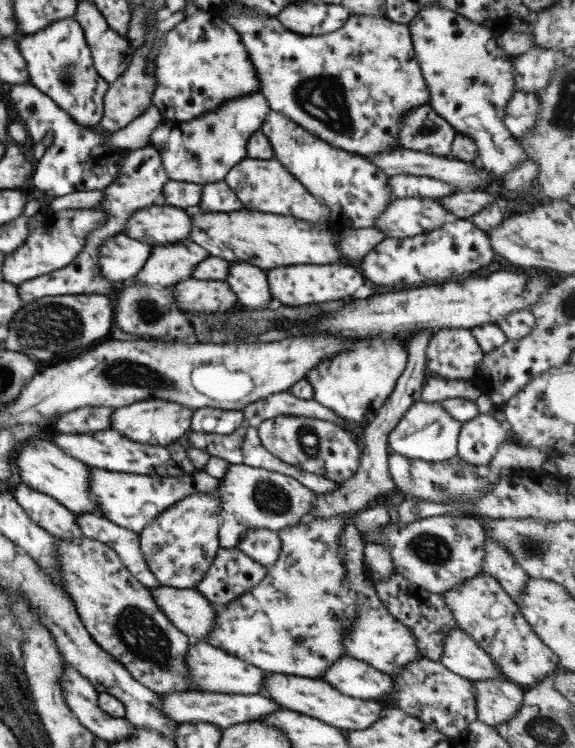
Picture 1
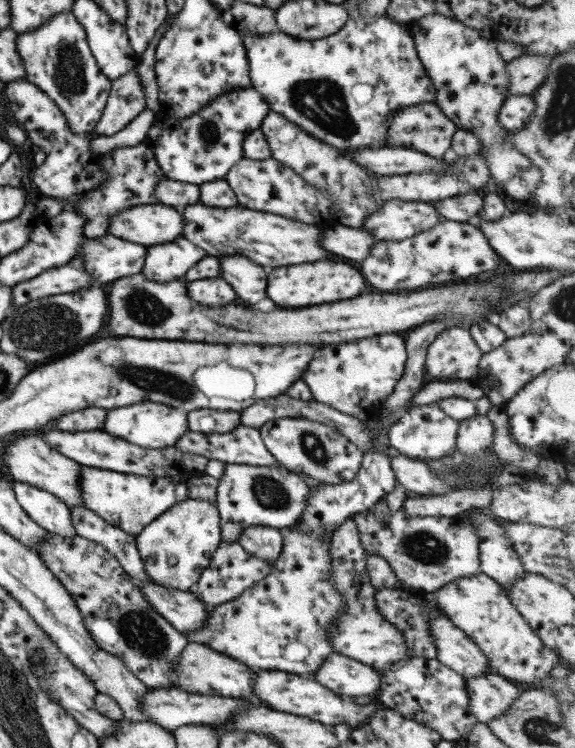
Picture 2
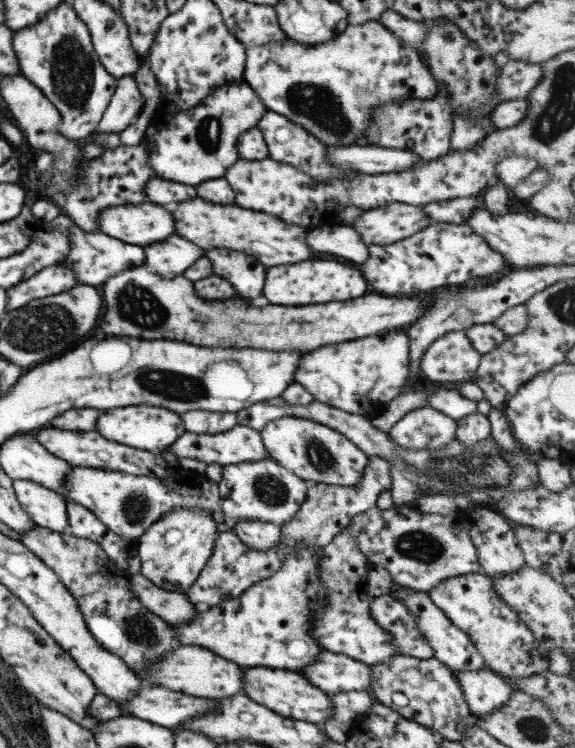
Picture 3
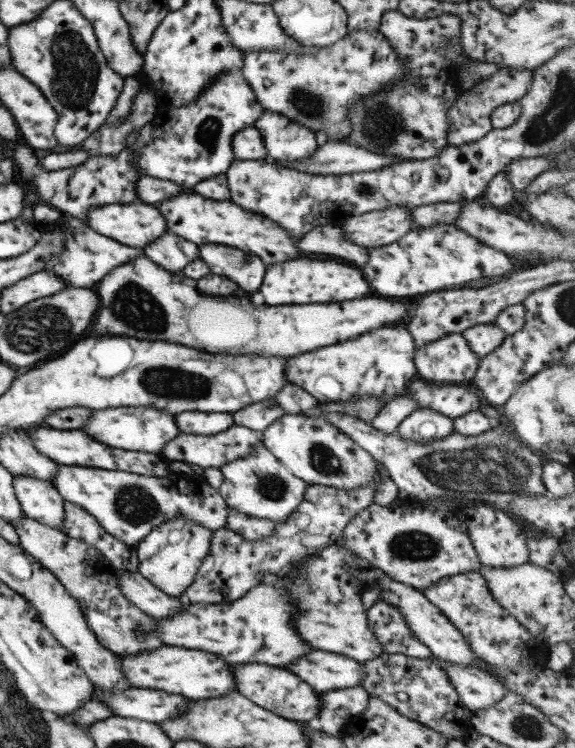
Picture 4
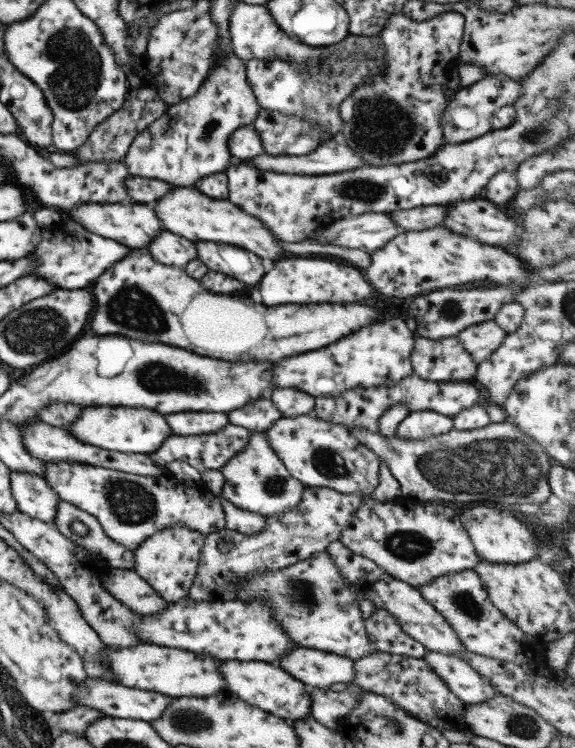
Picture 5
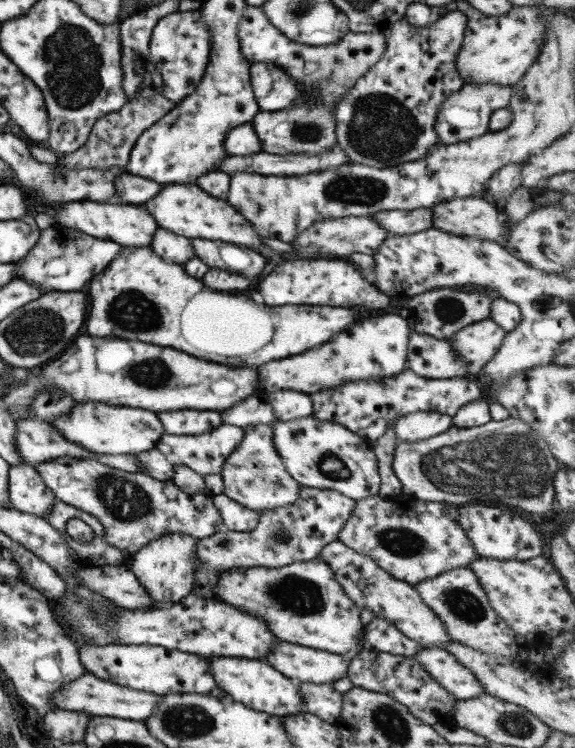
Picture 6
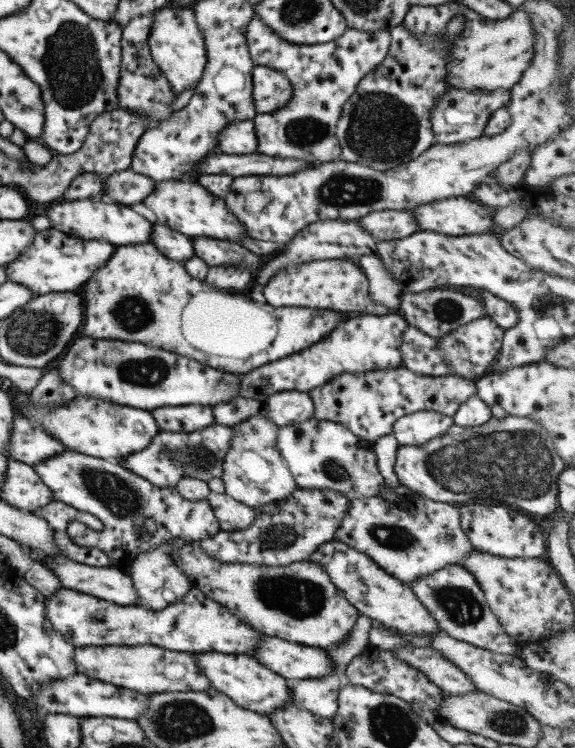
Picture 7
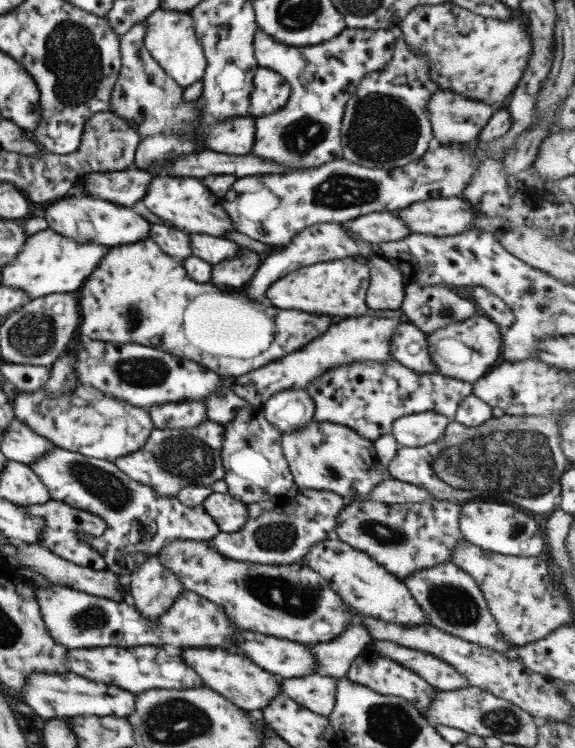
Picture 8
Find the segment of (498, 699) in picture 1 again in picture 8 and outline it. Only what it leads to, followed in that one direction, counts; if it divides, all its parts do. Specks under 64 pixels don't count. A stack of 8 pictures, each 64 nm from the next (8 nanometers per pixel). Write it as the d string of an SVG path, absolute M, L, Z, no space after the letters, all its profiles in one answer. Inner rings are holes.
M372 639L369 646L379 655L413 671L436 690L459 690L468 686L465 678L439 657L383 640Z

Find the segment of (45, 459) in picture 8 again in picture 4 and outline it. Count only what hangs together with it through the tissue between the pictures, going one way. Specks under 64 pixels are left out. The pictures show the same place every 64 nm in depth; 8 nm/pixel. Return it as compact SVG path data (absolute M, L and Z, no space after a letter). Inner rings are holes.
M58 464L51 483L64 502L79 506L91 514L95 521L116 540L135 547L154 527L165 520L185 517L208 530L225 528L227 509L218 490L202 479L182 479L176 475L147 477L117 470Z

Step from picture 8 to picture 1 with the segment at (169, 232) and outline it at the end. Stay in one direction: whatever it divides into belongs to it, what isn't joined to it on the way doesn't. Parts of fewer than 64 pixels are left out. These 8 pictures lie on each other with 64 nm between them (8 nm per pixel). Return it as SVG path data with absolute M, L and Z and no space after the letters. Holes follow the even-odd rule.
M187 237L179 242L153 245L145 265L131 279L147 286L174 286L190 277L199 262L210 255Z

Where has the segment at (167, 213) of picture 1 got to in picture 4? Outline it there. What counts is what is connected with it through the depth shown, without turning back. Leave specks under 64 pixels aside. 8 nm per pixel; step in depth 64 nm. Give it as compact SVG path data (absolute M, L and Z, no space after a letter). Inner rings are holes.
M133 202L129 204L107 204L105 206L95 206L87 210L85 224L93 231L116 240L121 244L140 249L148 245L161 234L168 232L167 221L159 213L156 206L143 202Z

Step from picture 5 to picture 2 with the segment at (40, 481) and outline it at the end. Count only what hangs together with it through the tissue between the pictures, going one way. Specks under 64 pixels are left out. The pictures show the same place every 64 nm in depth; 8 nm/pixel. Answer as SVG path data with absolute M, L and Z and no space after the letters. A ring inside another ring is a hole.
M16 481L11 482L11 488L20 508L47 533L59 537L76 536L69 514L70 509L55 496Z

